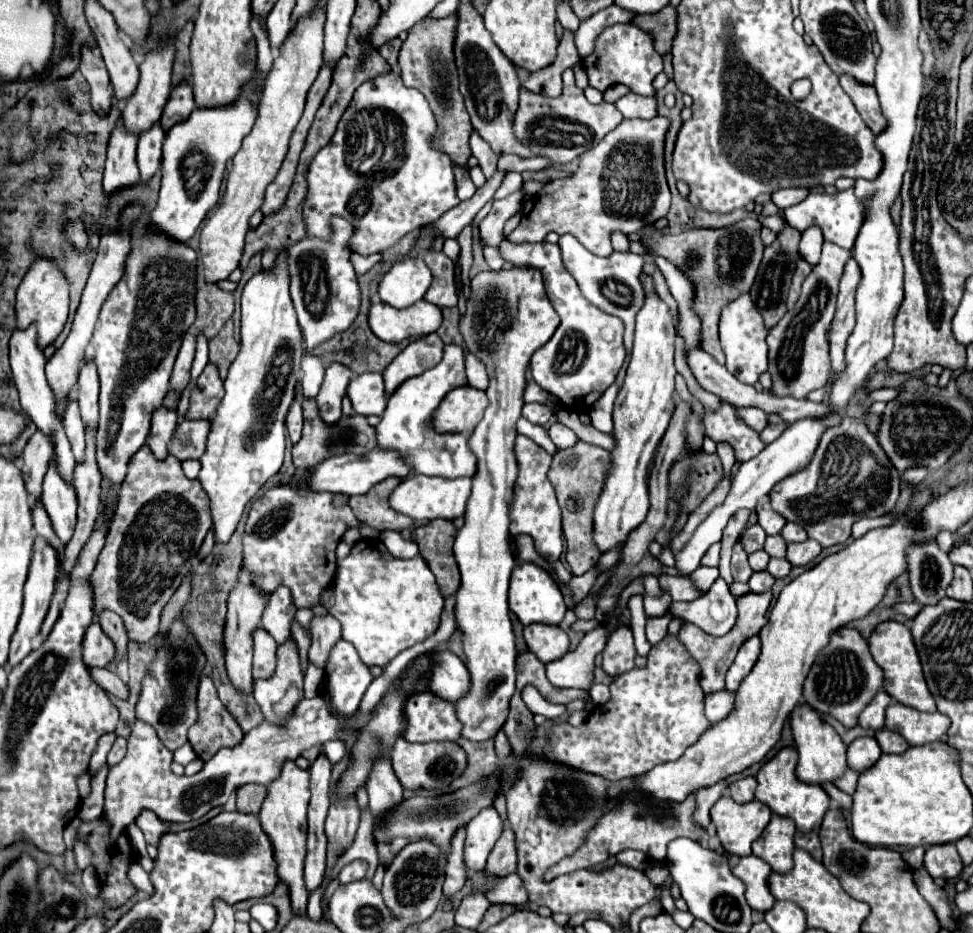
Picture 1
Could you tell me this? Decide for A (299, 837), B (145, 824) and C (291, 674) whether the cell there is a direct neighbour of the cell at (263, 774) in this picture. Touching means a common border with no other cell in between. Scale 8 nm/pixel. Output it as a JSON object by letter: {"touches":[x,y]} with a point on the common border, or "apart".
{"A":{"touches":[280,770]},"B":{"touches":[150,811]},"C":{"touches":[288,716]}}

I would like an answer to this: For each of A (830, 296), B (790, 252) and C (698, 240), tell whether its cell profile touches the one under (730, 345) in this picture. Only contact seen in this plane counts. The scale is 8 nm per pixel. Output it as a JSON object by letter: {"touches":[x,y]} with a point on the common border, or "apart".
{"A":{"touches":[767,349]},"B":{"touches":[758,310]},"C":{"touches":[718,322]}}

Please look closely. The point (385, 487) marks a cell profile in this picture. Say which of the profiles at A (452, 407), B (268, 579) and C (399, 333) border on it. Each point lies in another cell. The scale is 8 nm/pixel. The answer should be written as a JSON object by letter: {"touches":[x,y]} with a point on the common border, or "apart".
{"A":"apart","B":{"touches":[360,519]},"C":"apart"}

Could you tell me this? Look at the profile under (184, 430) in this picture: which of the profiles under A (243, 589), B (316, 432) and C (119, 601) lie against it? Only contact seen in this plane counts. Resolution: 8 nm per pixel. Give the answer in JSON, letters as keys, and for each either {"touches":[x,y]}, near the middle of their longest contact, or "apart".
{"A":"apart","B":"apart","C":{"touches":[175,458]}}

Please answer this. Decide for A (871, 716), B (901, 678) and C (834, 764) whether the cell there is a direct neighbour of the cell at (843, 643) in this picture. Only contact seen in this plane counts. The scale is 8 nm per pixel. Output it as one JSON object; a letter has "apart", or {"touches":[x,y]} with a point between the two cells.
{"A":{"touches":[866,705]},"B":{"touches":[875,662]},"C":{"touches":[811,707]}}

